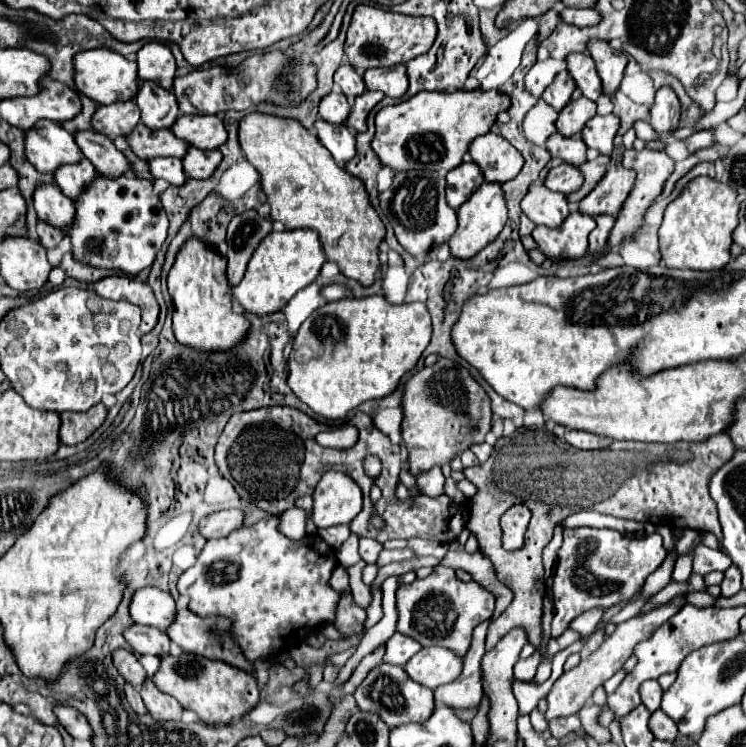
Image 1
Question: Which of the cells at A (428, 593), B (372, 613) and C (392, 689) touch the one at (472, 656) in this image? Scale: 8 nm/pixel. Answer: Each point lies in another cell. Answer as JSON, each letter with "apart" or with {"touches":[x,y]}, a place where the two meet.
{"A":{"touches":[471,635]},"B":"apart","C":{"touches":[433,698]}}

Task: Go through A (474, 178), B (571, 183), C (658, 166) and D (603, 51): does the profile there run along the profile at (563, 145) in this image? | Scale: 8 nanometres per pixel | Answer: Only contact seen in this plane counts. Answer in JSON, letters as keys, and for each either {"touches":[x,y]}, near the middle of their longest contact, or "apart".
{"A":"apart","B":{"touches":[571,165]},"C":"apart","D":"apart"}

